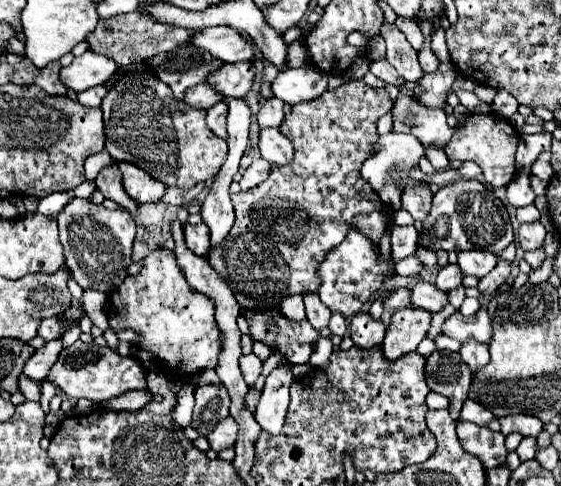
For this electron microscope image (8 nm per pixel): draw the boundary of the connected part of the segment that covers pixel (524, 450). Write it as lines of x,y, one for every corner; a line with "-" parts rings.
524,438
516,450
520,462
526,462
526,460
532,460
534,454
536,454
536,438

